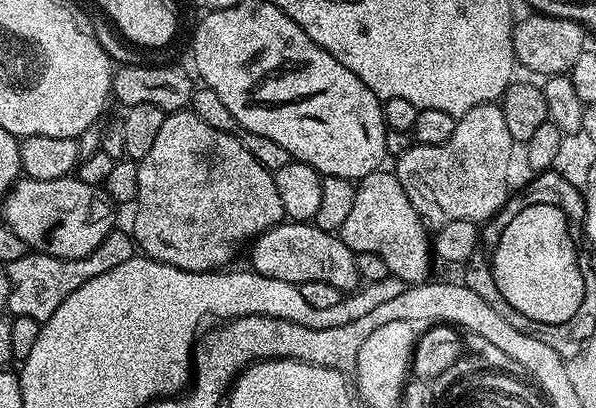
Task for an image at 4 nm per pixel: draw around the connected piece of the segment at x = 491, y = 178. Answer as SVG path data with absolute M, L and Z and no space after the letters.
M491 103L481 105L480 107L472 107L472 111L468 111L463 117L457 118L456 131L452 131L452 139L448 139L448 143L440 143L439 145L420 145L414 143L410 150L396 158L396 165L398 165L396 166L396 172L400 183L404 187L404 191L408 195L408 199L412 199L412 207L416 207L416 211L422 214L423 218L431 226L437 227L444 223L452 223L456 219L485 223L505 204L508 194L511 192L510 164L514 161L514 149L516 149L516 142L512 139L512 135L508 135L508 122L504 119L504 111L501 104Z

